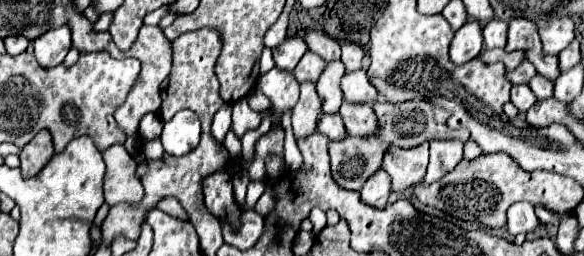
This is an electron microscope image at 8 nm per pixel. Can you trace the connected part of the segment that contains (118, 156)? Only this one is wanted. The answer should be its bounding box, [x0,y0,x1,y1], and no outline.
[103,144,143,206]

